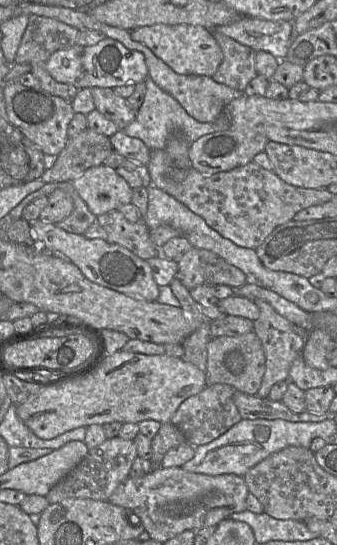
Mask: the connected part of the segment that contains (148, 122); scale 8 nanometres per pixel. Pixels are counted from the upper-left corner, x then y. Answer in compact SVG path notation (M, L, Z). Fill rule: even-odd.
M149 76L144 82L146 84L144 101L137 110L136 118L122 131L130 137L143 141L151 151L164 150L167 141L172 136L183 136L189 143L193 143L207 134L231 128L230 121L225 115L213 123L198 122L186 112L175 98L157 86Z

